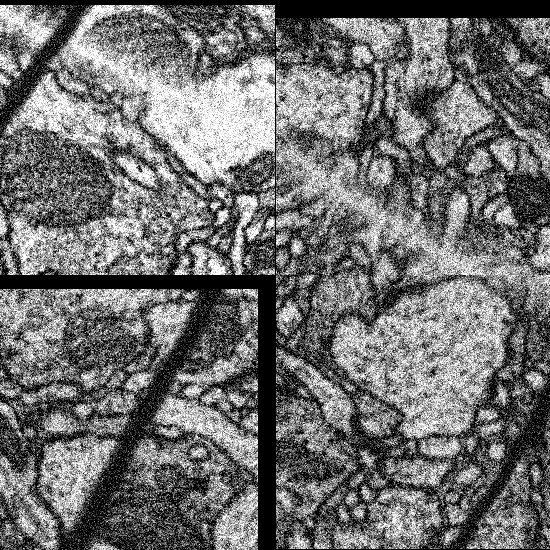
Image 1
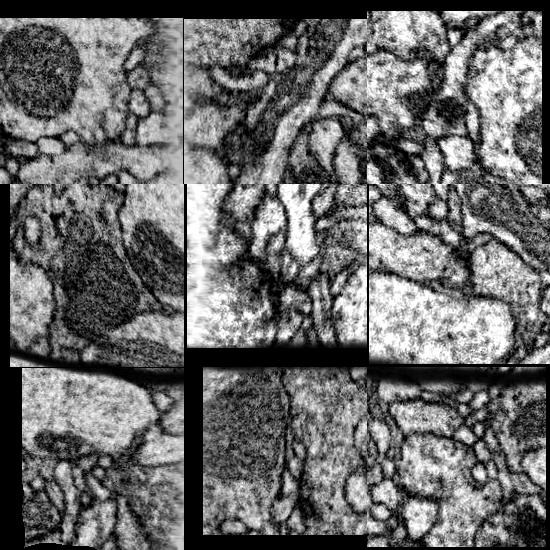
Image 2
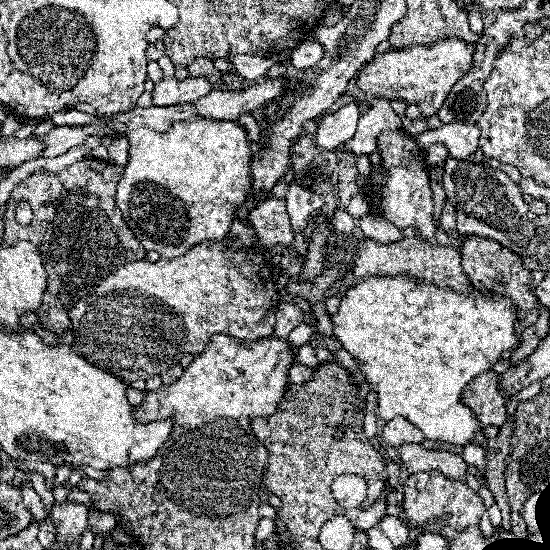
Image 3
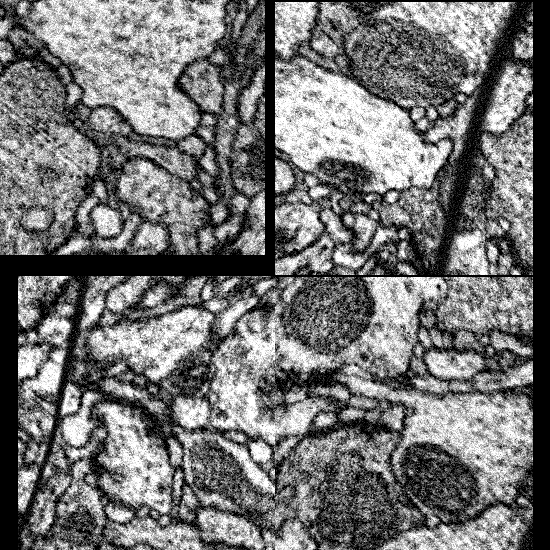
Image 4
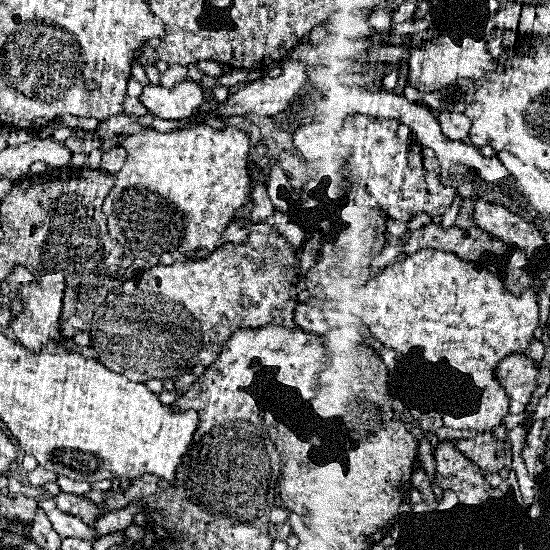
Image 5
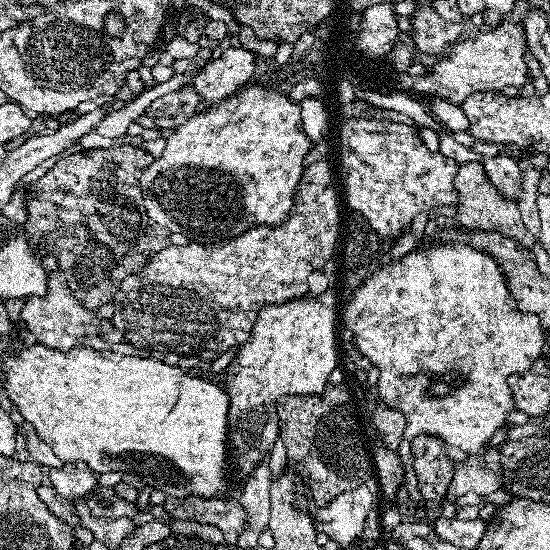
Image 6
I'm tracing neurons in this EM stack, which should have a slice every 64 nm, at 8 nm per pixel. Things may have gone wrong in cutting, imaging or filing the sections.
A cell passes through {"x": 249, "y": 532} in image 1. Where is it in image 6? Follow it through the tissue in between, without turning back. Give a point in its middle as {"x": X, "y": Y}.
{"x": 59, "y": 322}

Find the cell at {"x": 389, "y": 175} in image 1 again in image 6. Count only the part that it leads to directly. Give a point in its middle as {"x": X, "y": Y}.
{"x": 451, "y": 116}

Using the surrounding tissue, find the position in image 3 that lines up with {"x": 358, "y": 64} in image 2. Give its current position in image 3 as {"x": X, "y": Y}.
{"x": 380, "y": 57}

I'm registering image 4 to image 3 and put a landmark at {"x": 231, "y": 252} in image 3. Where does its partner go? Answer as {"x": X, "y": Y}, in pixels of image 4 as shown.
{"x": 518, "y": 519}

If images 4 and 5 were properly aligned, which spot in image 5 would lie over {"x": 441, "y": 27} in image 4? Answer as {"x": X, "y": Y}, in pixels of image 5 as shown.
{"x": 178, "y": 296}

